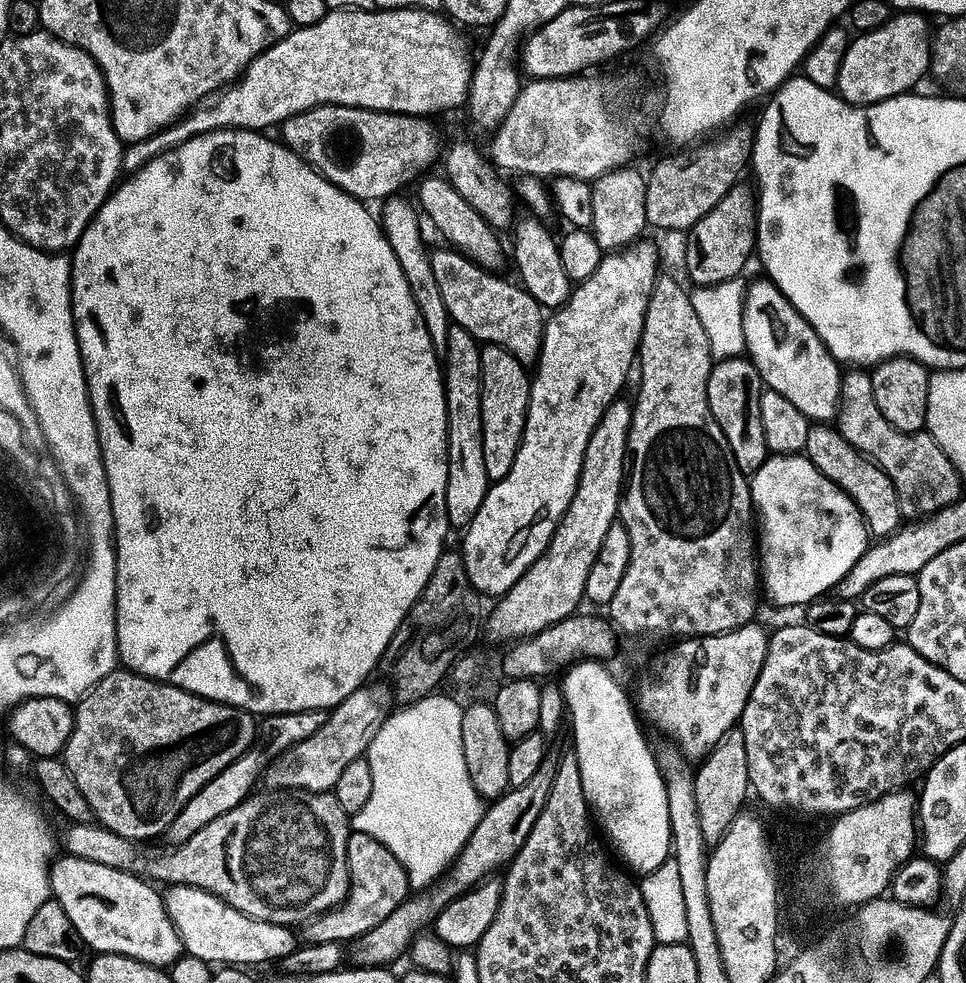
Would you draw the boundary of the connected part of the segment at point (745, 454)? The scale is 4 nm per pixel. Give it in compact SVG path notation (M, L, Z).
M737 358L713 363L708 387L710 410L722 434L726 434L726 442L730 442L734 462L738 462L738 466L749 478L755 476L758 470L762 470L770 455L766 430L762 428L762 398L765 391L764 380L751 359Z

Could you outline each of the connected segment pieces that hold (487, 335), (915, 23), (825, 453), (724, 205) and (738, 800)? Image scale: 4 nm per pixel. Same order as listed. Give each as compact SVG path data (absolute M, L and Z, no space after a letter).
M445 248L431 253L434 276L441 287L447 312L455 325L466 330L483 345L494 344L514 354L527 368L539 363L544 336L534 336L534 298L523 287L510 284L503 277L485 271L459 251Z
M905 12L893 15L892 20L886 22L880 29L857 35L849 43L848 53L842 62L840 71L840 83L838 95L845 102L854 105L872 105L887 100L893 100L899 96L907 96L920 84L920 79L929 75L932 66L932 42L934 28L931 28L929 17L924 14Z
M832 426L809 427L806 455L814 462L814 466L818 466L822 474L826 474L826 478L830 478L830 482L838 485L856 503L873 537L892 538L900 531L902 501L894 482L879 464L869 459L855 444L851 444L844 437L843 431L835 432Z
M733 192L689 229L686 266L691 283L706 289L742 276L750 254L755 251L755 208L756 202L751 195L742 197Z
M739 730L729 732L724 741L695 769L694 775L702 834L709 845L715 846L745 811L744 803L752 792L750 758L746 758L746 738L743 732Z

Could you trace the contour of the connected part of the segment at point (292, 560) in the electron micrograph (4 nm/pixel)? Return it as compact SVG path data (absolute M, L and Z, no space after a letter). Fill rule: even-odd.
M226 128L226 129L224 129L224 131L223 131L223 132L211 132L211 133L210 133L210 134L206 134L206 135L205 135L205 136L196 136L196 137L195 137L195 138L193 138L193 140L187 140L187 141L186 141L186 142L185 142L185 144L184 144L184 145L183 145L183 146L182 146L182 147L180 147L180 148L177 148L177 149L175 149L175 150L173 150L173 151L170 151L170 152L165 152L165 153L164 153L164 155L163 155L163 156L159 156L159 157L158 157L158 158L154 158L154 159L153 159L153 160L151 160L151 162L150 162L150 163L149 163L149 164L148 164L148 165L147 165L147 166L145 166L145 167L144 167L144 168L142 168L142 169L140 169L140 171L139 171L139 172L137 172L137 173L135 173L135 174L132 174L132 175L129 175L129 176L128 176L128 177L127 177L127 179L128 179L128 181L126 181L126 180L127 180L127 179L125 179L125 180L124 180L124 181L123 181L123 183L121 183L121 184L120 184L120 185L119 185L119 187L117 187L117 188L116 188L116 189L115 189L115 191L113 191L113 193L112 193L112 195L111 195L111 196L109 196L109 198L108 198L108 200L107 200L107 202L105 202L105 204L103 204L103 206L101 206L101 208L100 208L100 212L99 212L99 214L98 214L98 215L97 215L97 216L96 216L96 217L94 217L94 218L93 218L93 219L92 219L92 221L91 221L91 222L90 222L90 226L89 226L89 227L88 227L88 229L87 229L87 230L86 230L86 234L82 234L82 238L81 238L81 239L80 239L80 240L79 240L79 242L78 242L78 243L76 243L76 246L75 246L75 249L74 249L74 251L73 251L73 252L72 252L72 253L71 253L71 256L70 256L70 259L71 259L71 262L72 262L72 313L73 313L73 314L74 314L74 322L75 322L75 323L76 323L76 337L77 337L77 338L78 338L78 346L79 346L79 347L80 347L80 353L81 353L81 354L82 354L82 362L83 362L83 363L84 363L84 373L85 373L85 374L86 374L86 382L87 382L87 383L88 383L88 397L89 397L89 398L90 398L90 402L91 402L91 403L92 403L92 413L93 413L93 414L94 414L94 418L95 418L95 419L96 419L96 429L97 429L97 430L98 430L98 438L99 438L99 439L100 439L100 449L101 449L101 450L102 450L102 462L103 462L103 463L104 463L104 465L105 465L105 466L106 466L106 478L107 478L107 479L108 479L108 481L109 481L109 482L110 482L110 502L111 502L111 503L112 503L112 509L113 509L113 510L114 510L114 522L115 522L115 523L116 523L116 651L117 651L117 653L118 653L118 660L119 660L119 663L120 663L120 664L121 664L121 665L123 665L123 667L124 667L124 668L125 668L125 669L127 669L127 671L130 671L130 672L137 672L137 674L138 674L138 675L139 675L139 676L145 676L145 677L146 677L146 678L150 678L150 679L151 679L151 680L161 680L161 682L162 682L162 683L164 683L164 684L173 684L173 685L174 685L174 686L175 686L175 687L176 687L176 688L181 688L181 689L182 689L182 690L186 690L186 691L187 691L187 692L189 692L189 693L190 693L190 694L194 694L194 695L195 695L195 696L201 696L201 697L202 697L202 699L203 699L203 700L213 700L213 701L214 701L214 702L215 702L215 704L228 704L228 705L229 705L229 707L230 707L230 708L241 708L241 709L242 709L242 710L243 710L243 711L244 711L244 712L251 712L251 713L252 713L252 715L253 715L253 716L255 716L255 717L257 717L257 718L267 718L267 717L269 717L269 716L281 716L281 715L282 715L282 714L294 714L294 713L295 713L295 712L309 712L309 711L310 711L310 710L318 710L318 711L319 711L319 712L322 712L322 711L325 711L325 710L331 710L331 709L334 709L334 708L337 708L337 707L339 707L339 705L340 705L340 704L341 704L341 703L342 703L342 702L346 702L346 698L350 698L350 697L351 697L351 696L352 696L352 695L353 695L353 694L354 694L354 693L355 693L355 692L357 692L357 690L358 690L358 689L360 689L360 688L363 688L363 687L365 687L365 685L367 685L367 684L368 684L368 683L369 683L369 681L371 681L371 680L368 680L368 679L370 679L370 678L371 678L371 676L372 676L372 671L374 671L374 670L375 670L375 668L376 668L376 667L378 667L378 666L379 666L379 664L382 664L382 661L383 661L383 660L384 660L384 659L385 659L385 657L387 657L387 654L388 654L388 648L389 648L389 646L390 646L390 645L391 645L391 644L392 644L392 640L393 640L393 639L394 639L394 637L396 637L396 635L397 635L397 634L399 634L399 632L400 632L400 628L401 628L401 626L403 626L403 625L404 625L404 620L405 620L405 618L406 618L406 617L408 617L408 615L410 615L410 613L412 613L412 607L414 607L414 605L415 605L415 604L416 604L416 603L418 603L418 602L419 602L419 601L420 601L420 595L422 595L422 594L423 594L423 592L424 592L424 591L425 591L425 590L426 590L426 586L427 586L427 585L428 585L428 583L429 583L429 582L430 582L430 578L431 578L431 577L432 577L432 575L433 575L433 574L434 574L434 570L435 570L435 569L436 569L436 567L437 567L437 566L438 566L438 562L439 562L439 561L440 561L440 557L441 557L441 556L443 556L443 555L444 555L444 553L445 553L445 551L446 551L446 545L444 545L444 543L446 543L446 542L447 542L447 540L448 540L448 532L449 532L449 533L450 533L450 525L449 525L449 522L448 522L448 515L447 515L447 514L446 514L446 486L447 486L447 485L448 485L448 429L449 429L449 427L450 427L450 421L448 421L448 415L450 415L450 409L449 409L449 406L448 406L448 403L447 403L447 402L446 402L446 390L445 390L445 389L444 389L444 382L445 382L445 379L446 379L446 376L445 376L445 373L444 373L444 372L443 372L443 371L442 371L442 360L441 360L441 357L439 357L439 356L437 356L437 355L436 355L436 348L435 348L435 346L433 346L433 345L432 345L432 339L431 339L431 338L430 338L430 334L429 334L429 333L428 333L428 331L427 331L427 330L426 330L426 322L422 322L422 314L421 314L421 313L420 313L420 311L419 311L419 310L418 310L418 302L414 302L414 294L410 294L410 282L406 282L406 274L405 274L405 273L404 273L404 271L403 271L403 270L402 270L402 266L401 266L401 265L400 265L400 263L399 263L399 262L398 262L398 258L397 258L397 257L396 257L396 255L395 255L395 254L394 254L394 250L393 250L393 249L392 249L392 247L391 247L391 246L390 246L390 242L389 242L389 241L388 241L388 237L387 237L387 236L385 236L385 235L384 235L384 230L383 230L383 227L382 227L382 224L381 224L381 221L380 221L380 220L379 220L379 219L377 219L377 217L376 217L376 220L375 220L375 218L374 218L374 217L372 217L372 216L371 216L371 214L370 214L370 213L368 213L368 208L369 208L369 205L368 205L368 204L367 204L367 203L364 203L364 202L361 202L361 201L359 201L359 200L356 200L356 199L355 199L355 198L353 198L353 196L351 196L351 195L350 195L350 194L348 194L348 193L344 193L344 192L343 192L343 191L342 191L342 190L341 190L341 189L340 189L340 188L336 188L336 187L335 187L335 186L334 186L334 185L332 185L332 184L331 184L331 183L330 183L330 182L329 182L329 181L328 181L328 180L327 180L327 179L326 179L326 178L325 178L325 177L324 177L324 176L321 176L321 175L320 175L320 174L319 174L319 173L318 173L318 172L317 172L317 171L316 171L316 170L315 170L315 169L314 169L314 168L312 168L312 167L311 167L311 165L309 165L309 164L308 164L308 163L307 163L307 161L305 161L305 160L304 160L304 159L303 159L303 158L301 158L301 157L300 157L300 156L299 156L299 154L297 154L297 153L294 153L294 152L292 152L292 151L291 151L291 149L289 149L289 148L288 148L288 146L287 146L287 145L286 145L286 144L285 144L285 143L283 143L283 142L281 142L281 141L280 141L280 140L279 140L279 139L276 139L276 140L277 140L277 141L276 141L276 140L271 140L271 138L270 138L270 137L268 137L268 136L271 136L271 135L268 135L268 134L265 134L265 133L264 133L264 132L263 132L263 131L259 131L259 132L249 132L249 131L247 131L247 130L245 130L245 129L243 129L243 128Z

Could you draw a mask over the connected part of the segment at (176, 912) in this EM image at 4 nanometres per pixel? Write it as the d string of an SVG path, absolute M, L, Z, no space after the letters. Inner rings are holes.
M173 885L164 894L167 912L179 936L183 940L187 955L213 966L253 967L252 964L279 963L290 957L300 947L296 932L280 924L258 922L222 902L216 895L197 887Z

